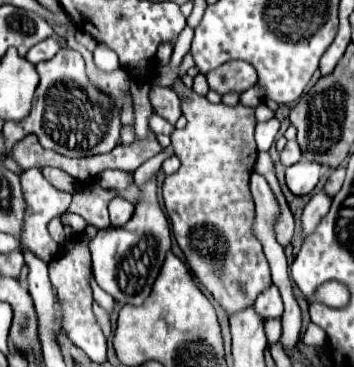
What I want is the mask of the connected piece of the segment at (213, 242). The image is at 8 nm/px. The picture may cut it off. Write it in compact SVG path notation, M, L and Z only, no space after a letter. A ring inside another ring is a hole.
M177 79L171 85L171 89L177 93L181 101L181 111L187 119L187 127L181 131L175 129L171 133L171 143L175 155L181 161L181 167L173 175L167 175L163 183L163 199L167 201L167 215L171 219L175 239L181 251L185 253L191 271L211 291L211 295L221 303L221 307L231 315L235 311L253 305L257 295L271 283L263 247L251 233L255 209L249 189L249 177L257 161L257 143L253 139L253 131L257 125L255 107L247 107L243 103L237 103L233 107L225 103L211 103L207 97L197 95L193 89L185 87L181 79Z

